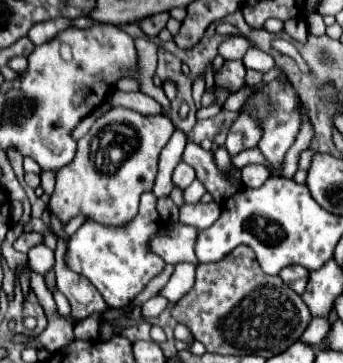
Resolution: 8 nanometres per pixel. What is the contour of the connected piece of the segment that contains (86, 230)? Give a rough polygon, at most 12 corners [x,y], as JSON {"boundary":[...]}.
{"boundary":[[152,192],[128,226],[88,218],[66,266],[110,308],[128,306],[166,266],[150,250],[164,224]]}

